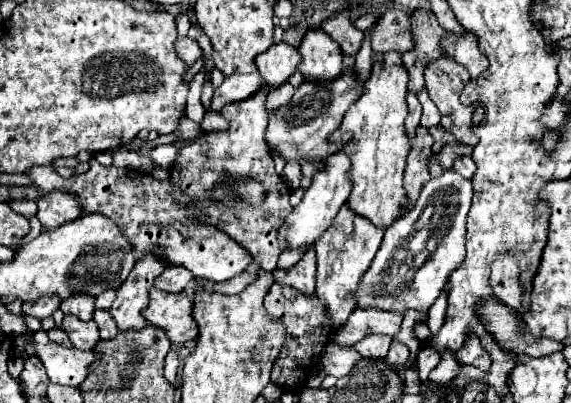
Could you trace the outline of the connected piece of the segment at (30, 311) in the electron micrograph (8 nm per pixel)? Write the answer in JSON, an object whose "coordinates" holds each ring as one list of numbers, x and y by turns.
{"coordinates":[[46,296,46,298,38,298,36,302,26,302,22,306,22,314,42,320,46,316,52,316,58,310,58,306,60,306,58,296]]}

